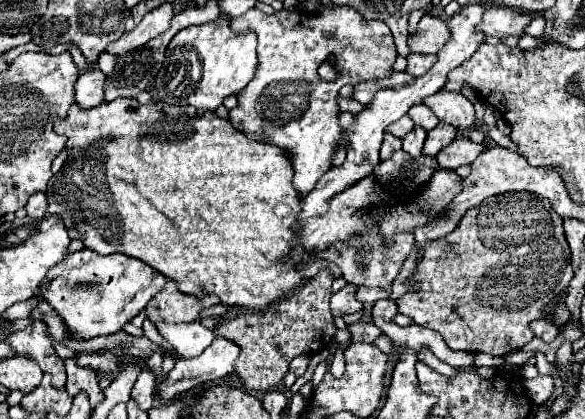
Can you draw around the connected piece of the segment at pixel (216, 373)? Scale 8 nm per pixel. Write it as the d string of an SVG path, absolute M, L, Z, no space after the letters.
M214 339L212 345L196 359L178 359L174 369L156 387L158 403L170 403L180 393L232 373L236 355L240 355L238 349L240 347L228 339Z

